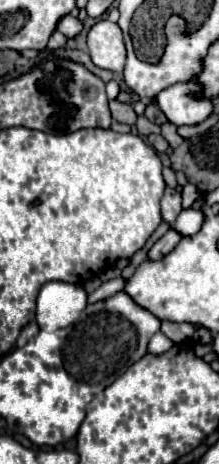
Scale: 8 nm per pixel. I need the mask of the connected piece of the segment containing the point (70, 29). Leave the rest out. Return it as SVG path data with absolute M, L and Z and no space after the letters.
M65 16L65 18L61 18L61 22L59 22L59 26L57 26L57 30L61 32L61 34L65 34L67 38L73 38L73 36L77 36L79 32L81 32L81 22L77 20L77 18L73 18L73 16Z

